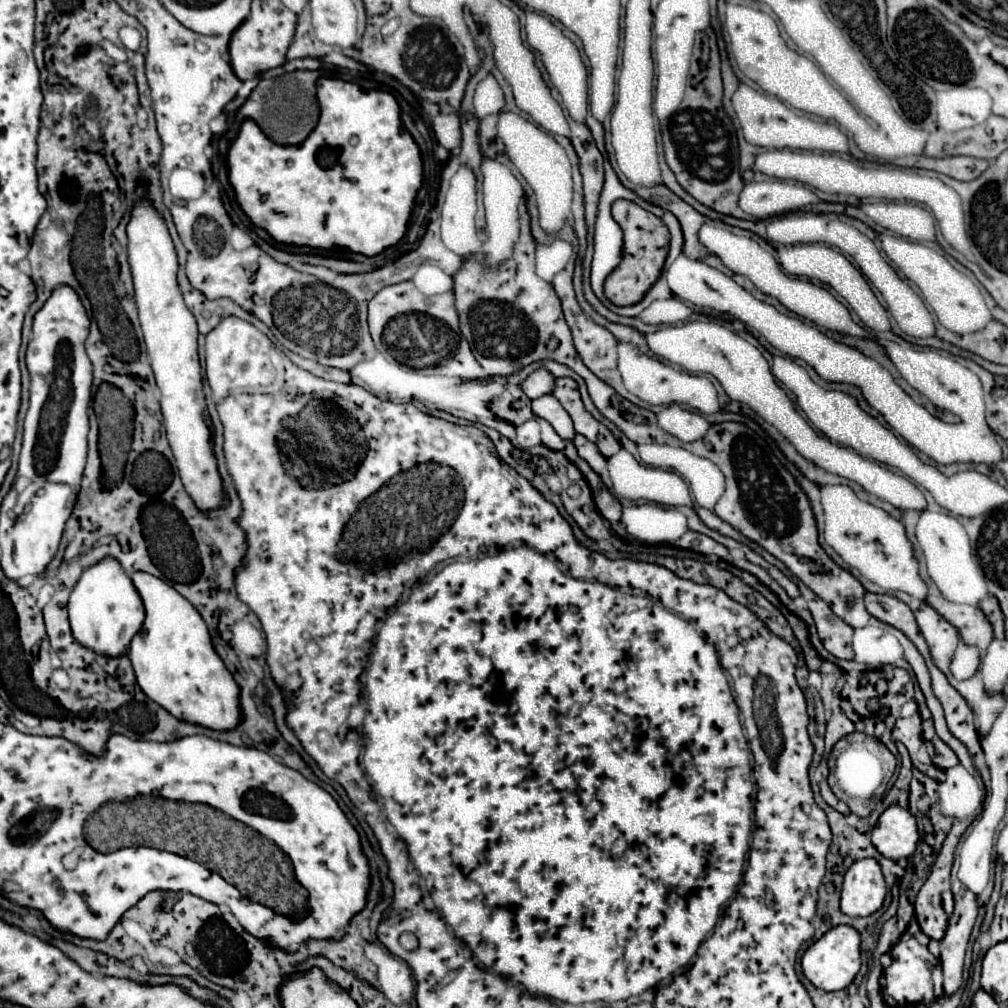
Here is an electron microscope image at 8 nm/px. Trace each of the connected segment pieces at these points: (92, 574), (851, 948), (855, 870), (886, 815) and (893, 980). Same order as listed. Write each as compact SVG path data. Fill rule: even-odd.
M105 558L99 564L87 568L69 598L69 622L73 628L73 638L81 646L105 654L109 658L119 658L127 654L131 638L141 630L145 620L143 602L115 558Z
M837 926L823 934L815 944L811 944L801 958L803 974L807 980L825 992L835 992L847 988L861 968L861 952L859 952L859 932L851 926Z
M857 860L843 878L841 910L847 916L869 916L883 906L885 892L885 880L877 860Z
M893 804L877 820L873 828L873 846L889 860L909 858L917 848L919 834L915 818L909 810Z
M915 938L899 940L891 948L891 960L893 964L885 970L885 990L887 994L899 1004L931 1004L935 1000L933 996L933 984L931 984L931 970L939 964L939 960L927 950L927 946L919 944Z

